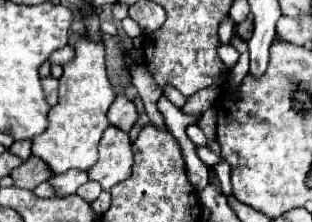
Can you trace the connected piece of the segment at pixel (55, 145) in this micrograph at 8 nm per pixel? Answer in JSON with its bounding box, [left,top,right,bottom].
[31,39,115,175]

